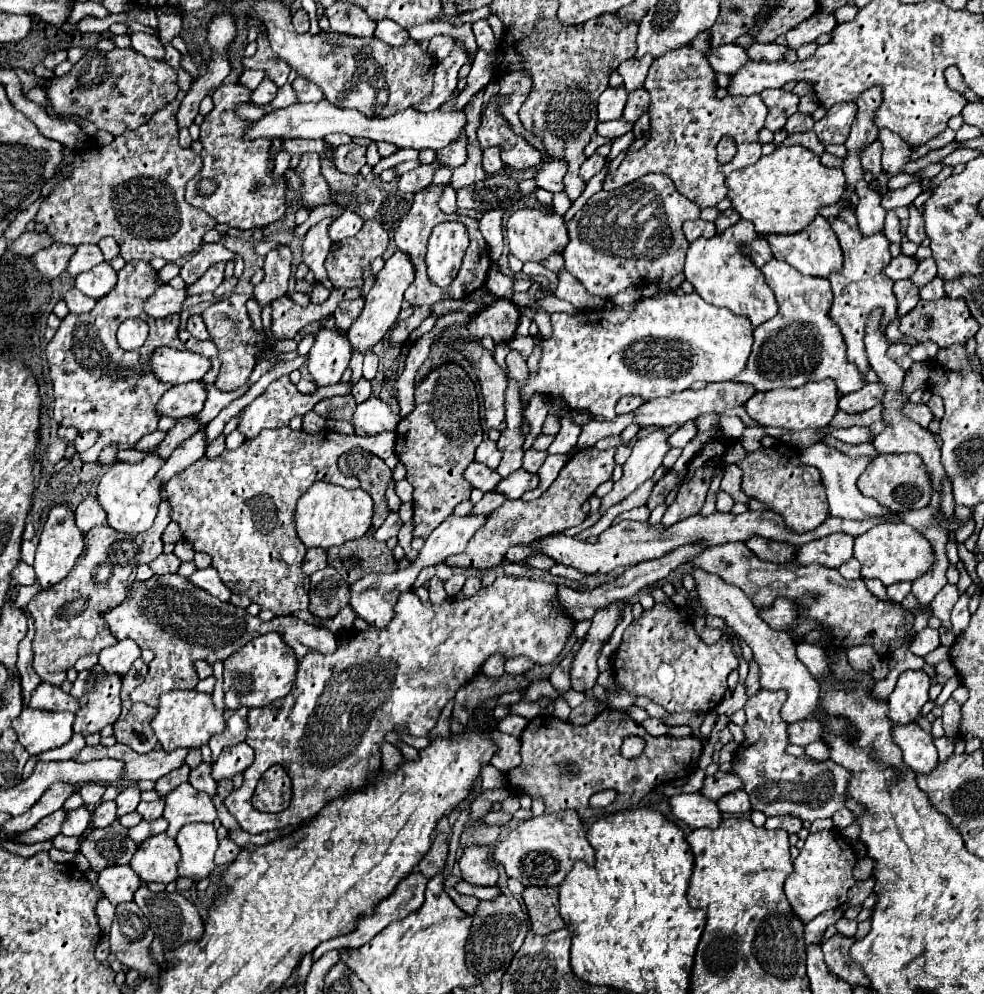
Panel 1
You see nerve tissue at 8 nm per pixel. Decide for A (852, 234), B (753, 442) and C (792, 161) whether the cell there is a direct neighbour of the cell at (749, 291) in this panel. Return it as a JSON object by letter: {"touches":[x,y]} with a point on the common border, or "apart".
{"A":"apart","B":"apart","C":{"touches":[753,225]}}

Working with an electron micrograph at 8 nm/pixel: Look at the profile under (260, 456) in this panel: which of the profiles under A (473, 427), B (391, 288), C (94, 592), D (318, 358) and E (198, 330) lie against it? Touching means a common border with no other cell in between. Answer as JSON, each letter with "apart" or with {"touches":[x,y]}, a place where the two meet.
{"A":{"touches":[394,441]},"B":"apart","C":{"touches":[170,507]},"D":"apart","E":"apart"}

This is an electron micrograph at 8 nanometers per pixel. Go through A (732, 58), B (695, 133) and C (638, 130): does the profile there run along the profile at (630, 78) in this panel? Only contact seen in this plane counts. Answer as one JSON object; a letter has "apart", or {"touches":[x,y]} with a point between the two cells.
{"A":"apart","B":{"touches":[647,72]},"C":"apart"}

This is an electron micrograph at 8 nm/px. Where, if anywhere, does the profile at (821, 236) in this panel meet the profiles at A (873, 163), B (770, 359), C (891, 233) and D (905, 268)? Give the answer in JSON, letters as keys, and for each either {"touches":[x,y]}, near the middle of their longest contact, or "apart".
{"A":"apart","B":{"touches":[799,271]},"C":"apart","D":"apart"}

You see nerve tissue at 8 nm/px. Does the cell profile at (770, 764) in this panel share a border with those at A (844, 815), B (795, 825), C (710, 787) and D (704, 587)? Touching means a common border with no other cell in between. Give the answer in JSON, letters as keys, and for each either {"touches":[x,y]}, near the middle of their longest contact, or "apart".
{"A":{"touches":[837,810]},"B":{"touches":[786,815]},"C":{"touches":[738,778]},"D":{"touches":[784,700]}}

